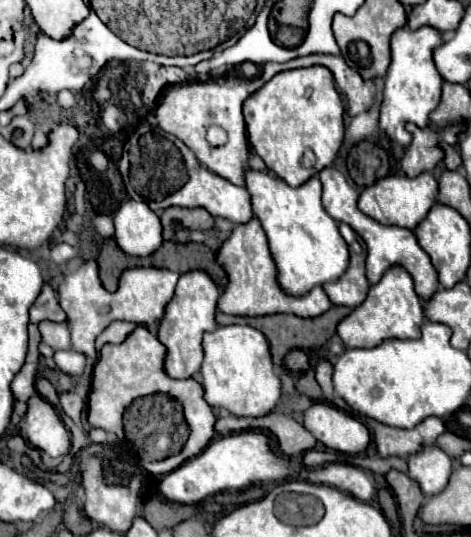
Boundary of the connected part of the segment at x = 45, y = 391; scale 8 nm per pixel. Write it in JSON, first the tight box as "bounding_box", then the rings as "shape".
{"bounding_box":[35,377,59,405],"shape":[[[39,377],[39,379],[35,381],[35,389],[37,389],[37,393],[39,393],[41,397],[45,397],[49,403],[53,403],[53,405],[59,405],[57,391],[55,391],[55,387],[49,383],[49,379],[45,379],[45,377]]]}

